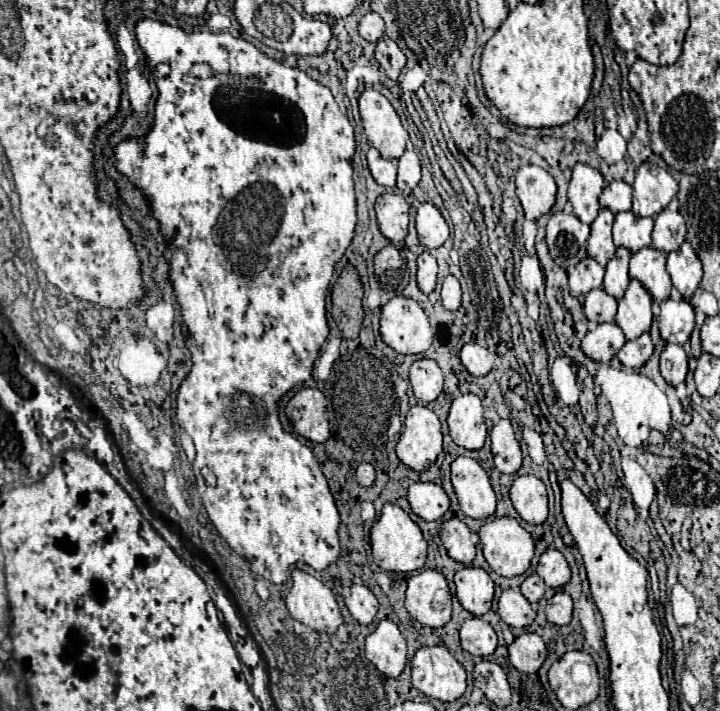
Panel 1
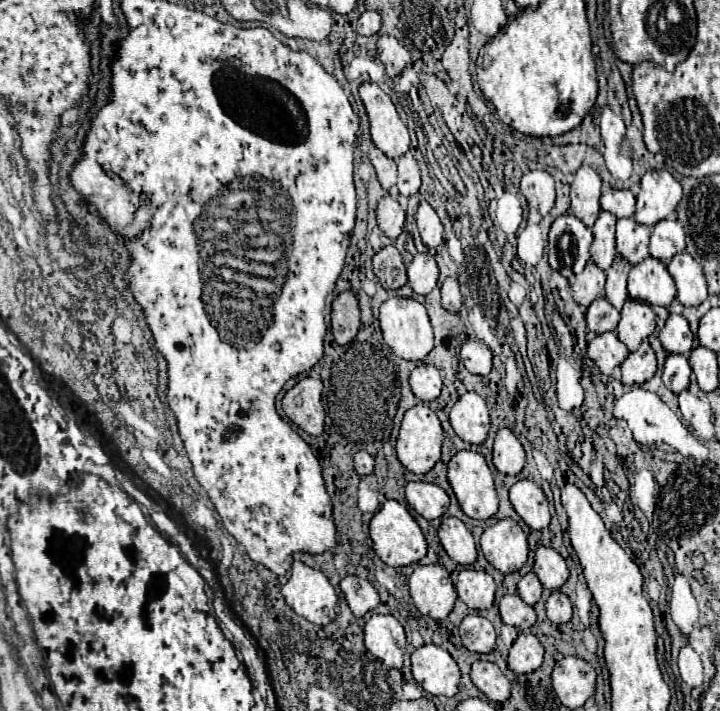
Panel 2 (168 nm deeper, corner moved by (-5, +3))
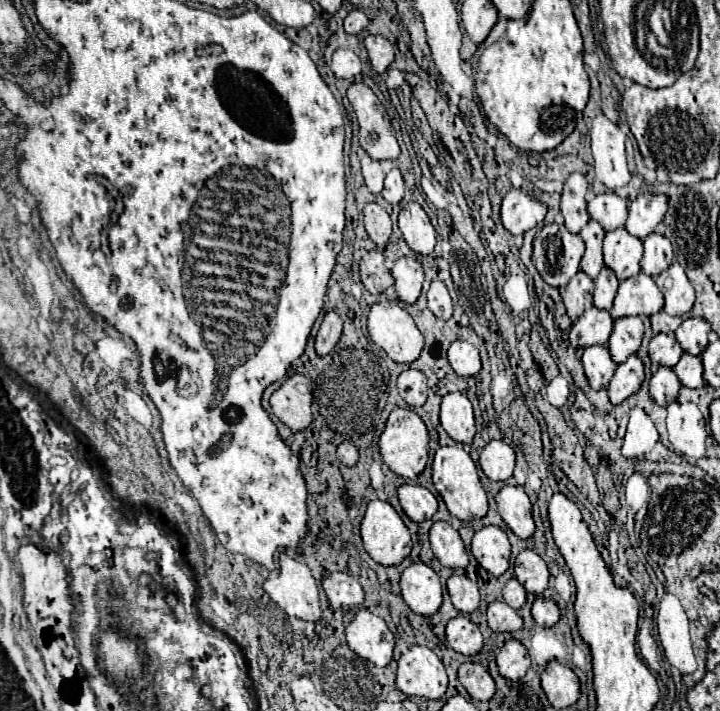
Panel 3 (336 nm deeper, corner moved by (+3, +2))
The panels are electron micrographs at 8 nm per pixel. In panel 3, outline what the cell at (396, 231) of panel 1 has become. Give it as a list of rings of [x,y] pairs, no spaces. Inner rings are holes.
[[[367,203],[363,209],[365,215],[365,227],[369,237],[377,243],[377,247],[383,247],[391,237],[391,217],[379,203]]]

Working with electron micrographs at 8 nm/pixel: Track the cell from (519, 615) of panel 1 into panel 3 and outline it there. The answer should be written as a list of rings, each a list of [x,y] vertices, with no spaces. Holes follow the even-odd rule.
[[[493,601],[487,607],[487,625],[493,631],[517,631],[523,625],[521,615],[511,609],[505,601]]]

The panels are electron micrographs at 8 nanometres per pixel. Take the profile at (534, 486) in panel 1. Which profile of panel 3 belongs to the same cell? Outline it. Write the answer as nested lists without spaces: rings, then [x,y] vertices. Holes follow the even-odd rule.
[[[505,485],[497,497],[497,509],[507,523],[507,527],[521,539],[529,539],[535,531],[533,521],[533,505],[519,485]]]

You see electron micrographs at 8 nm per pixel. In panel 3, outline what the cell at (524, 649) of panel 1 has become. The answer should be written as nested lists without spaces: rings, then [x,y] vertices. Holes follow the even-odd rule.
[[[517,639],[505,641],[503,649],[497,655],[499,673],[505,679],[513,679],[515,681],[515,679],[521,679],[527,673],[529,665],[531,665],[531,659],[529,659],[529,653],[523,647],[523,643],[517,641]]]

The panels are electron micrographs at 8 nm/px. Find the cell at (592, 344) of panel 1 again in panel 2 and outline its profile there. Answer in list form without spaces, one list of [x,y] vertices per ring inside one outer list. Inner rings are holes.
[[[605,332],[603,336],[595,336],[589,342],[587,354],[605,376],[611,376],[613,368],[621,366],[623,360],[629,356],[627,346],[615,336],[615,332]]]

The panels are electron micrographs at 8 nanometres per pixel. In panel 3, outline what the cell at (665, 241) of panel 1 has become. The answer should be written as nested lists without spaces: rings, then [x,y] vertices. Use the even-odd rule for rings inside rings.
[[[649,233],[643,241],[645,253],[641,259],[641,271],[647,275],[659,275],[673,263],[673,245],[665,235]]]

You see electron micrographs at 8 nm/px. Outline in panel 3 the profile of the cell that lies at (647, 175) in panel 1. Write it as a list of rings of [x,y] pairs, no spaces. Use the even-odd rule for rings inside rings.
[[[639,193],[629,205],[629,219],[625,229],[643,239],[655,231],[667,213],[667,195],[665,193]]]

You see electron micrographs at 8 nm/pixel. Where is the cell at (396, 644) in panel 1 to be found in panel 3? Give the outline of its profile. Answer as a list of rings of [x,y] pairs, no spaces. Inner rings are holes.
[[[367,609],[357,611],[355,619],[345,627],[345,635],[349,649],[377,667],[387,667],[393,659],[393,633],[381,617],[369,613]]]

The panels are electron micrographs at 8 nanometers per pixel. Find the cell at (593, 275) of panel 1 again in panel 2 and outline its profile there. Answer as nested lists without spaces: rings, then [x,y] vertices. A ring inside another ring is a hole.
[[[589,260],[587,268],[579,276],[575,276],[575,282],[571,286],[573,298],[577,304],[589,306],[595,298],[601,298],[605,294],[603,286],[605,286],[605,272],[599,270],[595,262]]]

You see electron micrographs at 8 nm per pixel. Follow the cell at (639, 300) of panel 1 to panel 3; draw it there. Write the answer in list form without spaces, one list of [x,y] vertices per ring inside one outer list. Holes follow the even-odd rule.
[[[637,315],[615,319],[613,333],[611,333],[609,343],[607,343],[615,363],[623,363],[623,361],[627,361],[629,355],[637,353],[637,349],[641,347],[643,331],[645,331],[643,321]]]

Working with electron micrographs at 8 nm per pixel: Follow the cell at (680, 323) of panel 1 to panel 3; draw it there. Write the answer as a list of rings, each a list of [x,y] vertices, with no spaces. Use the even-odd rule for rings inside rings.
[[[659,333],[649,341],[649,357],[655,365],[675,367],[681,355],[683,355],[683,349],[671,333]]]

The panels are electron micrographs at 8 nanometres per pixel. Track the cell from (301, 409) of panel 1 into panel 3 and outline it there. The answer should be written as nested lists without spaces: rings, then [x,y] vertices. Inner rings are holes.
[[[299,373],[291,375],[273,395],[271,411],[293,431],[303,431],[311,425],[311,381]]]

